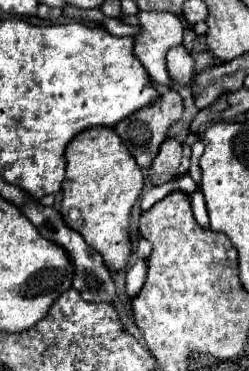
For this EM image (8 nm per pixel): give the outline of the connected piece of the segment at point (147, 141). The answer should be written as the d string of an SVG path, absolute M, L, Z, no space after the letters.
M152 81L152 85L156 87L156 91L158 91L158 95L160 95L158 101L154 101L152 105L148 105L148 107L136 111L136 113L132 113L132 115L128 115L126 119L122 119L122 121L114 127L116 133L122 137L124 145L128 147L130 155L136 159L136 163L138 163L140 167L148 167L148 165L152 163L152 159L156 157L158 147L160 147L162 141L166 139L166 133L168 133L170 125L176 123L176 121L180 119L180 115L182 115L182 99L180 99L180 95L178 95L174 89L168 89L166 85L160 85L160 83L156 83L156 81Z

